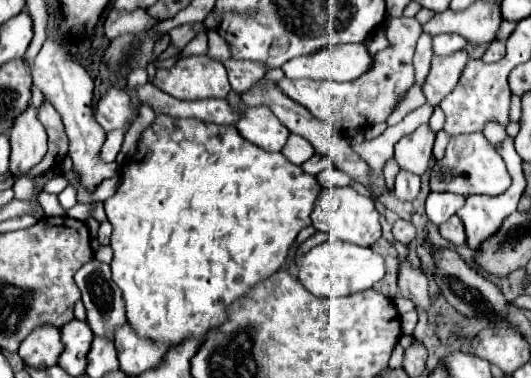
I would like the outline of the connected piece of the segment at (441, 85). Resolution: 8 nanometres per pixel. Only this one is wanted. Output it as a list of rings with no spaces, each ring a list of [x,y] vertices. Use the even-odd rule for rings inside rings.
[[[459,50],[447,58],[437,58],[437,56],[433,58],[431,72],[429,72],[427,80],[423,82],[423,94],[425,94],[429,106],[439,106],[439,102],[449,92],[453,92],[467,60],[469,60],[467,50]]]

